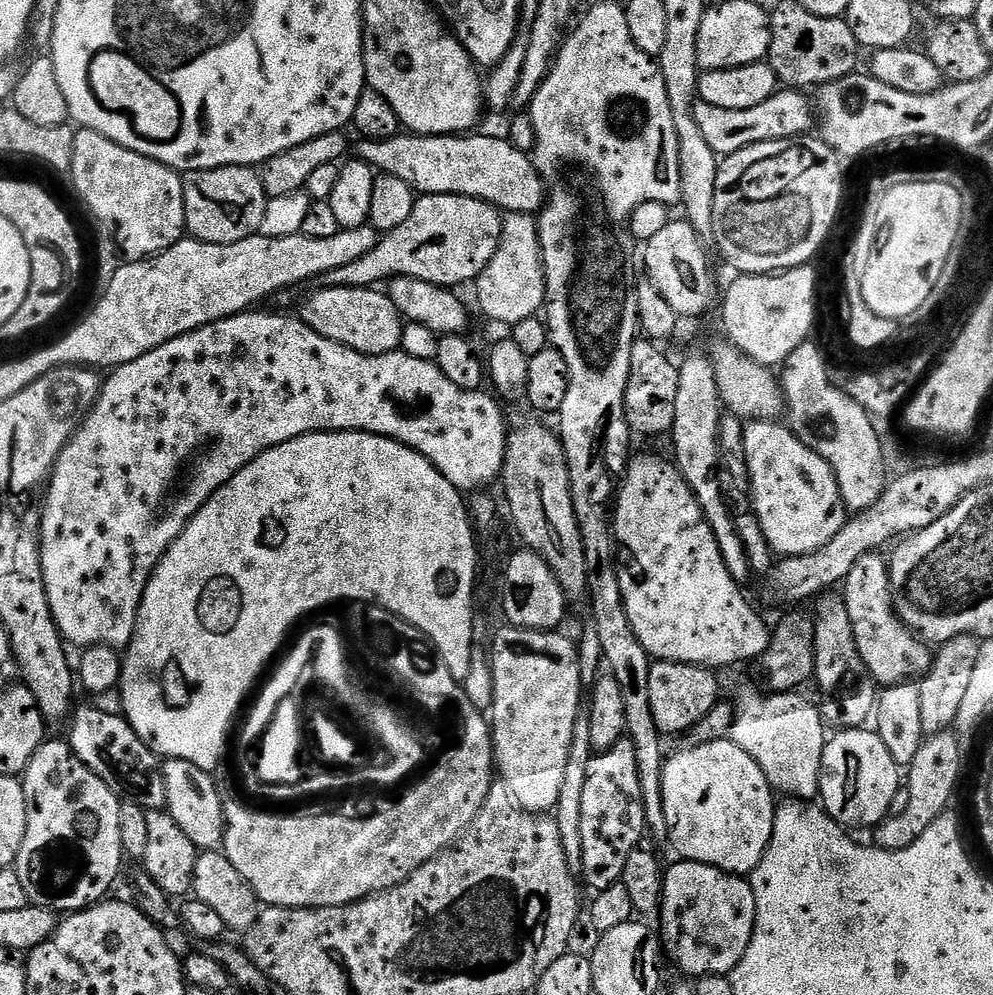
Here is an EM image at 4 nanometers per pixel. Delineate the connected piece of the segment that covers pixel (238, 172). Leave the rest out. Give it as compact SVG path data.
M230 166L189 172L183 181L187 231L195 239L207 244L237 244L259 233L270 197L255 167Z

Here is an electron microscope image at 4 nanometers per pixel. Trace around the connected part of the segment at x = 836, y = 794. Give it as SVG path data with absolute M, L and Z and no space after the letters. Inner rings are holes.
M848 730L824 746L824 769L820 772L819 799L822 807L837 824L845 829L869 828L889 819L892 803L902 792L902 768L890 758L886 742L869 730ZM901 772L901 776L900 776Z

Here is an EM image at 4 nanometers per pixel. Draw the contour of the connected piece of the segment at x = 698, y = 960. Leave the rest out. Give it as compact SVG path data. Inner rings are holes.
M680 860L664 877L662 940L688 978L728 976L742 962L756 929L756 895L747 879L714 866Z

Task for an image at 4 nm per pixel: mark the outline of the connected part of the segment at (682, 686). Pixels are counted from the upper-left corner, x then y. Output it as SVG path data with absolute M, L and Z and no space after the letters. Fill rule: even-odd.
M669 660L655 661L650 670L650 712L654 714L654 722L658 730L665 736L679 737L689 732L696 723L702 722L718 701L720 696L720 684L716 681L717 673L710 668L700 668L696 664L679 664Z

